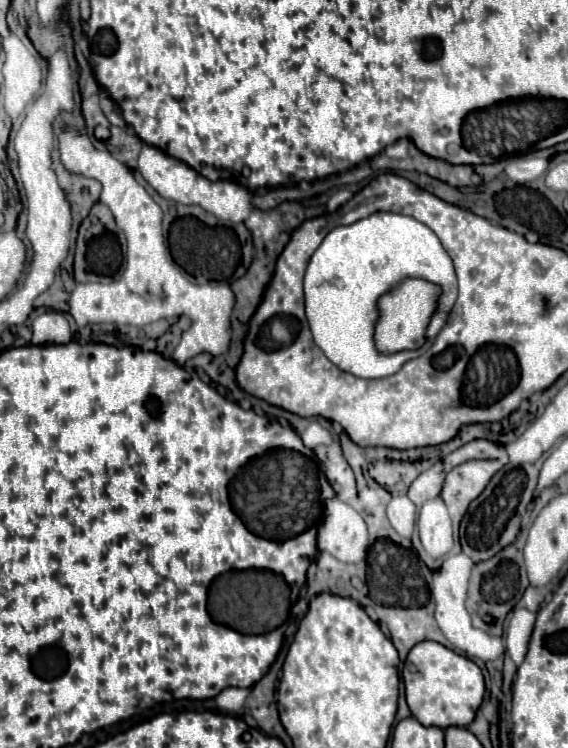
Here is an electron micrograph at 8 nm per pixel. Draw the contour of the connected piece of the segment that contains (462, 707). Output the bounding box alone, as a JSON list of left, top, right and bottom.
[401,641,485,729]

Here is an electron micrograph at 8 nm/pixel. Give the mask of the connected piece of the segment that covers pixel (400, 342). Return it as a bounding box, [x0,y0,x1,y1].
[375,279,441,353]

